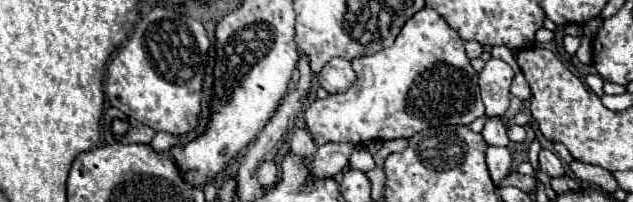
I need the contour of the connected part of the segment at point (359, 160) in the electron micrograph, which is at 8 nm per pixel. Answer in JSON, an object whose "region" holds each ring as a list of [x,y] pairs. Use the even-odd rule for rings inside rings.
{"region":[[[355,147],[351,159],[349,159],[349,169],[357,169],[357,171],[369,171],[375,167],[375,161],[371,157],[371,153],[365,147]]]}

